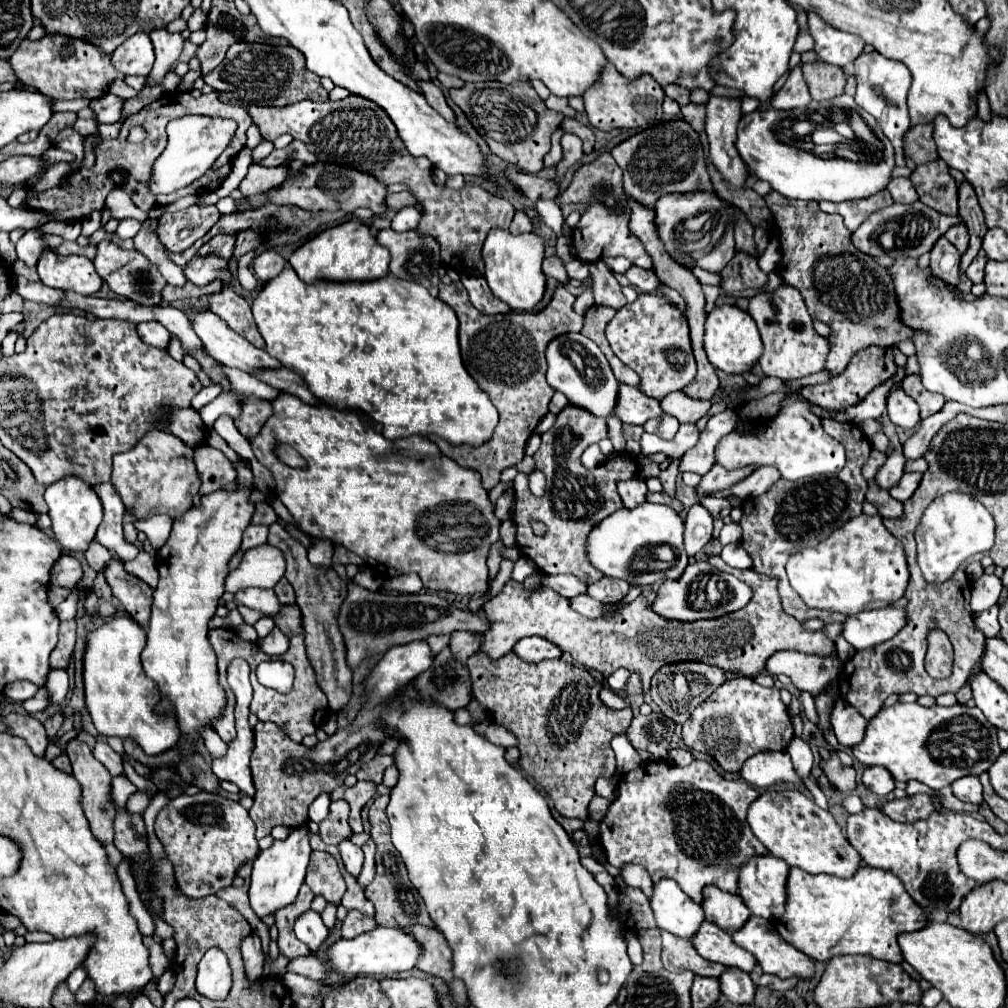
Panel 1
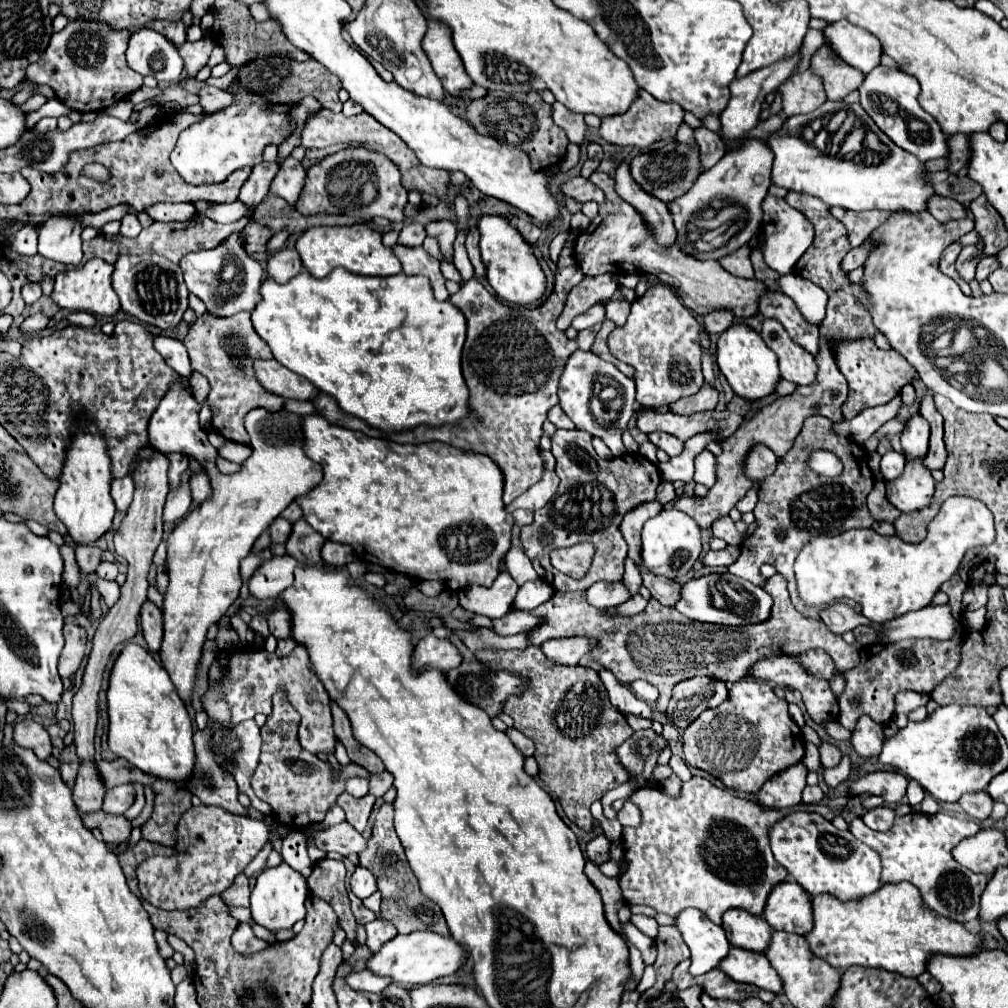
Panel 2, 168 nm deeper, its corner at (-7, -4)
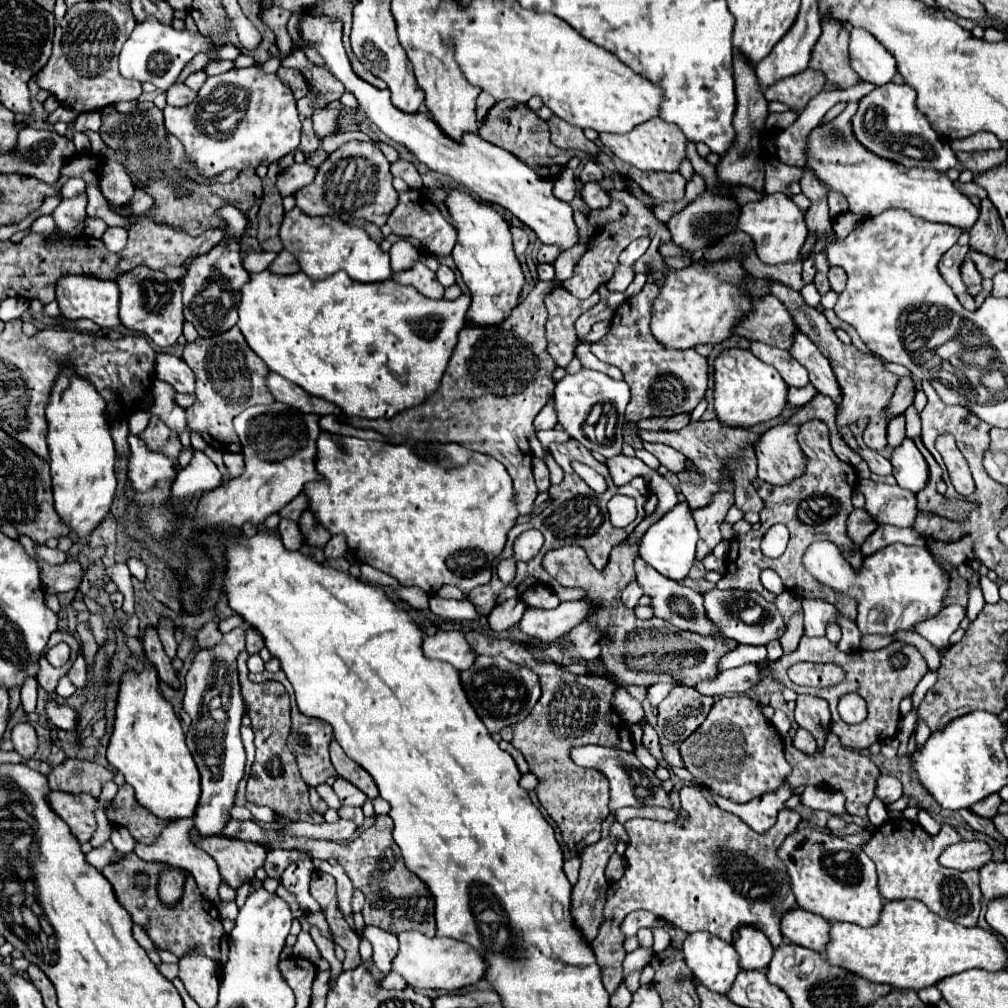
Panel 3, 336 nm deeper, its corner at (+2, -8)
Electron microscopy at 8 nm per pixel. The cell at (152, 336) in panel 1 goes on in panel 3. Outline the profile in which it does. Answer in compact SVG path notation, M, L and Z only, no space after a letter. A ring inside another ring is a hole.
M159 353L155 357L155 377L171 383L177 393L195 393L193 371L187 367L187 363L183 363L183 359L175 355Z

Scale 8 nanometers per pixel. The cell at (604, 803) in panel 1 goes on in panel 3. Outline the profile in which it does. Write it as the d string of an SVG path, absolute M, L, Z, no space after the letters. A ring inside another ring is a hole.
M585 745L585 747L575 747L571 755L573 755L571 759L579 763L579 767L599 769L601 773L607 775L611 787L611 801L609 801L611 813L615 813L621 807L645 807L645 805L671 807L667 791L661 787L657 775L645 769L633 751L623 751L617 747L603 747L603 745Z

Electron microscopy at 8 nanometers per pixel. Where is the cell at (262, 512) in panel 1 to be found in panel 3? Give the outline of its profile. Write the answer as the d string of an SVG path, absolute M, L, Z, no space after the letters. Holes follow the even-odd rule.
M301 493L301 495L295 497L289 505L285 505L285 507L279 511L279 515L285 517L285 519L293 519L293 521L297 521L305 509L307 509L307 497Z

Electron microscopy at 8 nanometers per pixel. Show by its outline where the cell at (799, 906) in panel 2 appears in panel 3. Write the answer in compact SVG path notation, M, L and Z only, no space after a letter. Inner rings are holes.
M799 907L791 909L791 913L783 915L781 919L781 933L787 941L819 953L823 953L823 947L827 943L829 927L831 925L827 919L815 913L807 913Z

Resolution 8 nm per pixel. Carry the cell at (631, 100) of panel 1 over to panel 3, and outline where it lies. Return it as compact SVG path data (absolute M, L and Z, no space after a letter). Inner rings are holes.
M661 117L649 119L647 123L641 123L627 135L611 135L611 133L599 133L599 141L609 147L621 161L639 167L643 171L677 171L681 159L685 159L685 141L687 137L679 131L679 127L663 121Z

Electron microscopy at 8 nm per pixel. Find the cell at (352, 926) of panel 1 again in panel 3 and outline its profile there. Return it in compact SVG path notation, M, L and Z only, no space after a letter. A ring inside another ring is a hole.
M365 925L363 929L363 939L367 939L373 945L373 963L379 971L389 973L391 971L391 961L397 953L397 937L393 933L387 933L379 927Z

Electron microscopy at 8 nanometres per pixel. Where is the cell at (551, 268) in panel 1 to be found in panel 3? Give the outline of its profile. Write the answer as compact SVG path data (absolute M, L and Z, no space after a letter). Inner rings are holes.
M563 287L547 295L545 299L545 305L549 309L549 319L545 325L547 343L549 343L547 351L555 359L557 367L567 367L573 357L573 349L577 343L573 325L577 317L597 303L599 303L599 291L595 291L589 299L577 299Z

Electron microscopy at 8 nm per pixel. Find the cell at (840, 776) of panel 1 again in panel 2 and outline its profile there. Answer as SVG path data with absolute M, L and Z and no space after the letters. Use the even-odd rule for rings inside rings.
M822 741L818 749L820 749L820 761L822 761L822 767L834 767L834 763L840 761L840 755L842 755L842 753L840 753L840 749L838 749L836 745Z

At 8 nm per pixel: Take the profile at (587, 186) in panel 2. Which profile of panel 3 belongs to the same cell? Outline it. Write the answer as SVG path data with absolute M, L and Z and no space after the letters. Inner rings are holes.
M585 183L581 189L581 199L591 207L591 209L605 209L609 207L609 197L607 193L597 185L597 183Z

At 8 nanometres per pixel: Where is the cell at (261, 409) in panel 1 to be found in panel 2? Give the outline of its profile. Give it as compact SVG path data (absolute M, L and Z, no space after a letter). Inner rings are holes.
M244 311L224 319L214 319L214 315L204 313L190 327L184 345L192 359L194 371L204 375L210 383L206 403L212 411L212 427L228 441L248 445L250 437L244 429L244 415L254 407L268 407L270 411L278 411L284 405L284 399L268 393L254 375L254 367L250 361L272 359L272 353L268 351L268 345L256 335L250 323L250 313Z

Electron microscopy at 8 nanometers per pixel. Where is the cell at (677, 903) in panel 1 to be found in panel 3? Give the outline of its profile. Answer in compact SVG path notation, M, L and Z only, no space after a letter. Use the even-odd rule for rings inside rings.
M707 931L689 933L683 941L683 953L693 977L717 993L727 993L735 975L741 971L737 965L739 955L733 945Z

